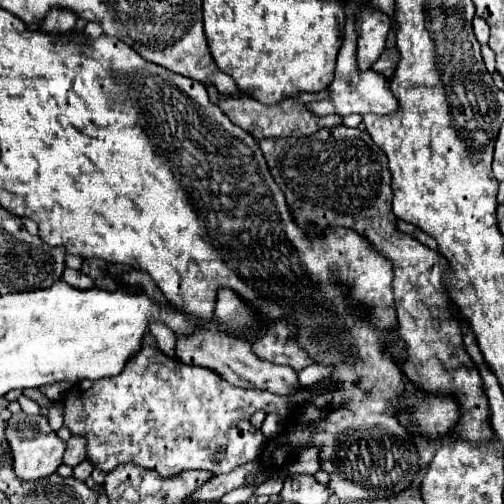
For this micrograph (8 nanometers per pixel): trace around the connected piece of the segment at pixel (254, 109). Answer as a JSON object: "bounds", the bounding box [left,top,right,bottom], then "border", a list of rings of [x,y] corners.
{"bounds":[207,86,341,140],"border":[[[207,86],[209,98],[211,102],[217,102],[219,108],[231,118],[233,124],[241,126],[243,130],[247,130],[253,138],[261,140],[261,138],[287,138],[287,136],[311,136],[321,128],[333,128],[337,124],[341,124],[341,116],[317,116],[313,112],[307,110],[307,104],[313,100],[323,100],[329,96],[329,90],[323,90],[319,94],[299,94],[299,98],[285,98],[283,102],[275,104],[275,106],[267,106],[251,96],[245,96],[243,92],[239,92],[239,96],[225,96],[221,92],[215,90],[215,86]]]}

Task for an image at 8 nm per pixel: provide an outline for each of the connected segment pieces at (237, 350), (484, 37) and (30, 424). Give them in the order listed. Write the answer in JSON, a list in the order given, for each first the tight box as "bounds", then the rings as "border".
[{"bounds":[175,324,301,394],"border":[[[211,324],[197,328],[195,334],[191,334],[191,338],[177,338],[175,350],[177,350],[177,358],[183,364],[205,366],[237,388],[245,388],[245,390],[257,388],[257,390],[267,390],[273,394],[293,394],[301,388],[295,370],[291,370],[289,366],[279,366],[279,364],[257,358],[251,350],[251,342],[229,338],[225,332],[213,328]]]},{"bounds":[473,16,489,44],"border":[[[479,16],[473,18],[473,32],[475,32],[475,38],[479,40],[479,44],[487,44],[489,30],[487,30],[487,22],[483,22],[483,18],[479,18]]]},{"bounds":[7,414,65,480],"border":[[[13,414],[7,426],[7,440],[13,450],[13,464],[15,472],[21,480],[39,480],[45,476],[51,476],[63,462],[65,442],[57,436],[57,432],[51,430],[49,420],[45,414],[27,416],[27,414]]]}]

